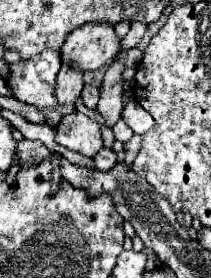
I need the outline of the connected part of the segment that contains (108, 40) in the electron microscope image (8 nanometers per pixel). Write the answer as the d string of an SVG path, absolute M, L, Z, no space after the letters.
M103 21L87 23L75 29L61 47L63 63L71 63L75 69L91 71L111 63L121 51L121 39L115 33L115 25Z

